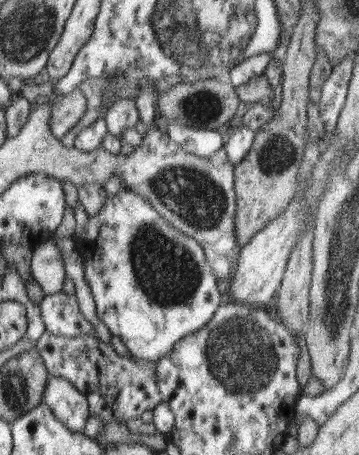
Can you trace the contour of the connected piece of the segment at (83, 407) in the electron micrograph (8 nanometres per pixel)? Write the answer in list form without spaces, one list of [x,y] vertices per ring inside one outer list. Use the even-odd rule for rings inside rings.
[[[52,376],[44,392],[44,403],[48,404],[52,414],[60,419],[60,424],[74,432],[82,433],[91,413],[90,405],[86,395],[76,390],[72,383]]]

